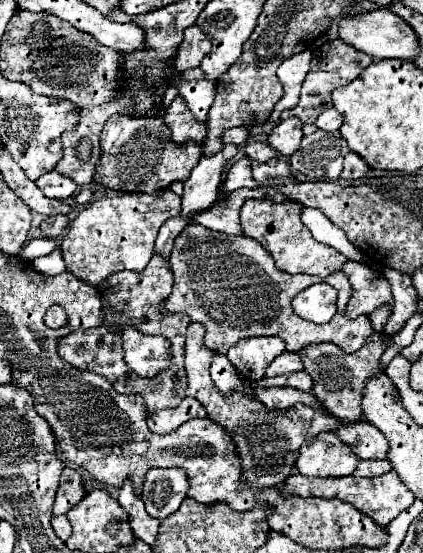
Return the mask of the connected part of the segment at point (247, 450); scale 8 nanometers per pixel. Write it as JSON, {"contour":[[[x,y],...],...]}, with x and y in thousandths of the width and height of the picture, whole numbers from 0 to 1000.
{"contour":[[[449,586],[440,604],[440,676],[444,676],[444,716],[459,716],[492,741],[492,756],[525,767],[544,788],[553,788],[563,821],[577,839],[577,868],[596,879],[657,879],[671,875],[676,864],[695,854],[695,839],[704,828],[704,810],[723,792],[738,792],[766,778],[790,781],[790,752],[780,745],[742,745],[719,731],[700,731],[676,745],[634,741],[605,720],[577,720],[572,712],[525,716],[496,684],[496,658],[506,637],[496,637],[478,622],[482,593],[478,586]]]}

